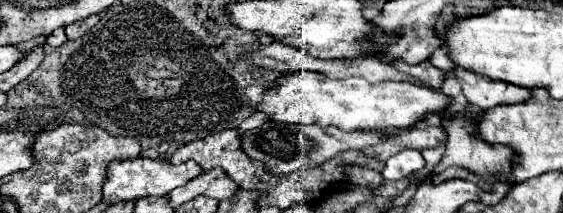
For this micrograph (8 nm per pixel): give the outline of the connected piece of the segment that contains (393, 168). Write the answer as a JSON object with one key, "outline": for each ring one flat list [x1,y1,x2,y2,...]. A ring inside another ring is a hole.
{"outline":[[406,148,406,150,402,150,402,152,398,152,386,160,386,168,382,170,382,178,386,178,386,180,406,178,406,176,422,170,424,164,426,162,418,150]]}

